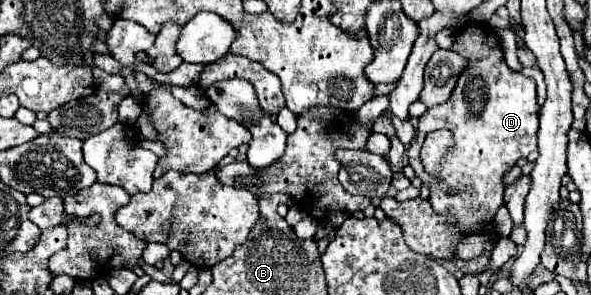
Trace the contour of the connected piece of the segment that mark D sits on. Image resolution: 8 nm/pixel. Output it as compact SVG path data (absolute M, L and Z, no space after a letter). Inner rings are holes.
M470 22L466 28L462 28L456 34L454 46L452 50L458 50L458 54L464 54L464 58L468 58L468 66L466 70L462 70L456 88L452 92L452 96L440 104L430 108L418 124L416 130L416 138L412 140L410 148L408 148L408 160L410 166L414 168L416 176L428 184L432 188L430 194L430 202L432 208L438 214L450 214L450 220L454 224L458 224L460 230L464 230L464 234L474 234L476 230L480 230L480 226L488 224L496 210L504 204L504 184L502 184L502 176L516 164L518 158L526 158L532 150L536 150L536 132L538 132L538 106L536 106L536 82L520 72L512 72L506 62L504 62L504 54L502 54L502 46L498 42L498 36L494 32L492 26L488 24L480 24L480 22ZM434 130L450 130L452 132L452 154L448 154L442 160L442 168L438 174L430 174L424 170L422 162L420 162L420 150L422 144L426 140L426 134L434 132ZM444 184L450 190L462 190L466 188L462 194L450 194L444 190Z

